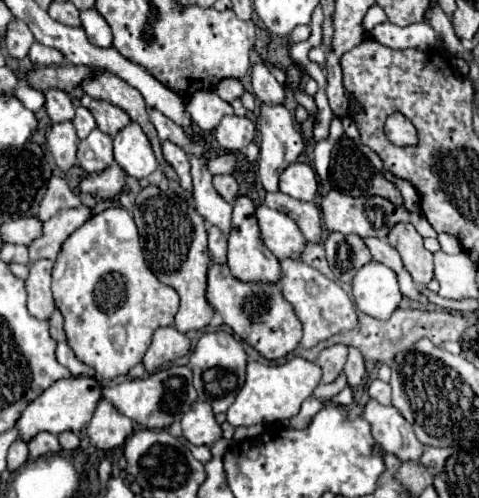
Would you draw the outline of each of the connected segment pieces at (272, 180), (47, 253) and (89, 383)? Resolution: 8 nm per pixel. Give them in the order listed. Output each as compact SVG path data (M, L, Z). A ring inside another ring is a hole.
M262 105L262 113L260 113L260 137L262 137L262 143L260 143L260 155L256 159L256 175L258 175L258 181L262 183L262 187L266 191L278 191L280 173L290 163L294 163L298 159L298 155L304 149L304 141L302 141L300 131L294 127L292 115L288 113L288 109L284 105L276 105L276 107Z
M82 205L78 209L64 209L56 217L46 221L42 225L42 237L34 239L28 245L28 253L30 253L28 265L34 265L34 261L40 261L40 259L54 261L68 235L72 235L88 219L90 219L90 209Z
M74 375L62 381L56 381L42 397L34 399L24 411L16 427L20 429L20 439L30 441L36 433L48 431L48 433L64 433L64 431L74 431L78 433L84 425L90 423L90 417L94 415L94 409L98 407L98 401L102 399L102 385L98 377L88 377L88 375Z

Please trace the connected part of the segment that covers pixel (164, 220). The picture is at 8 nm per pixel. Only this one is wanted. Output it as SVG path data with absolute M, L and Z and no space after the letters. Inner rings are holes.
M156 185L140 189L134 199L132 213L140 233L146 265L162 283L174 287L180 295L176 329L188 333L206 327L214 315L214 309L206 301L206 269L210 265L210 255L206 247L204 217L196 213L194 205L190 205L186 197L178 197L172 189L160 189Z

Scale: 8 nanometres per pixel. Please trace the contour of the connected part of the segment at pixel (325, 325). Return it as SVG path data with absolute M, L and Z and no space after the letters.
M280 263L282 265L282 281L280 289L284 297L292 303L298 319L302 321L302 347L314 347L316 343L340 333L352 329L358 319L356 319L356 309L352 299L346 295L346 291L326 275L322 275L318 269L306 265L306 263Z

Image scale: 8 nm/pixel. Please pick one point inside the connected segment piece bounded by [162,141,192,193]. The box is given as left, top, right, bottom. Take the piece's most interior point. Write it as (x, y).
(175, 156)

